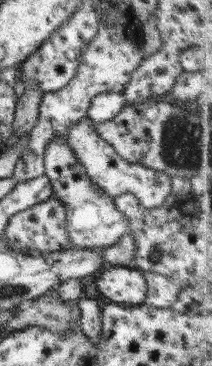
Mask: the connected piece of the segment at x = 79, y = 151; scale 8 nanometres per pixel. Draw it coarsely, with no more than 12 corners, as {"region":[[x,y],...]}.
{"region":[[87,116],[70,126],[67,146],[86,176],[111,197],[131,194],[161,206],[170,176],[128,163]]}

